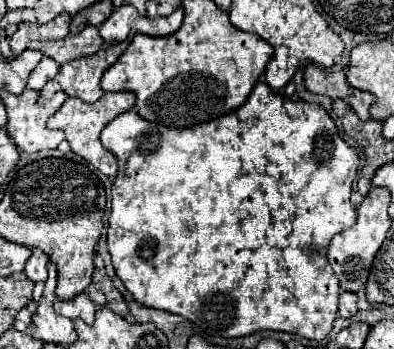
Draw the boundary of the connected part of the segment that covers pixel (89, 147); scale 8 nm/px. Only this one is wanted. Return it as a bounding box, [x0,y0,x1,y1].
[46,92,136,178]

